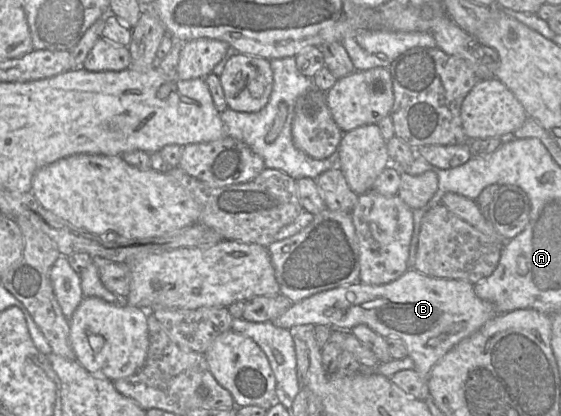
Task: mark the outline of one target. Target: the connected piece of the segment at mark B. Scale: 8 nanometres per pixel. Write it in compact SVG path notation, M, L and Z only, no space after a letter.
M408 269L402 276L387 284L368 285L358 281L353 284L339 286L330 290L322 291L314 295L311 295L301 301L293 303L287 311L285 311L282 315L280 315L277 319L274 320L274 324L278 327L290 330L292 335L294 335L294 332L298 327L304 325L326 325L331 327L332 329L351 330L356 325L365 324L384 338L398 337L402 339L406 345L408 356L414 361L414 370L418 372L420 376L428 377L434 365L447 352L449 352L460 341L477 332L488 320L493 318L495 315L497 315L497 312L494 306L490 302L481 300L477 297L474 291L473 284L463 280L435 278L424 275L415 269Z

